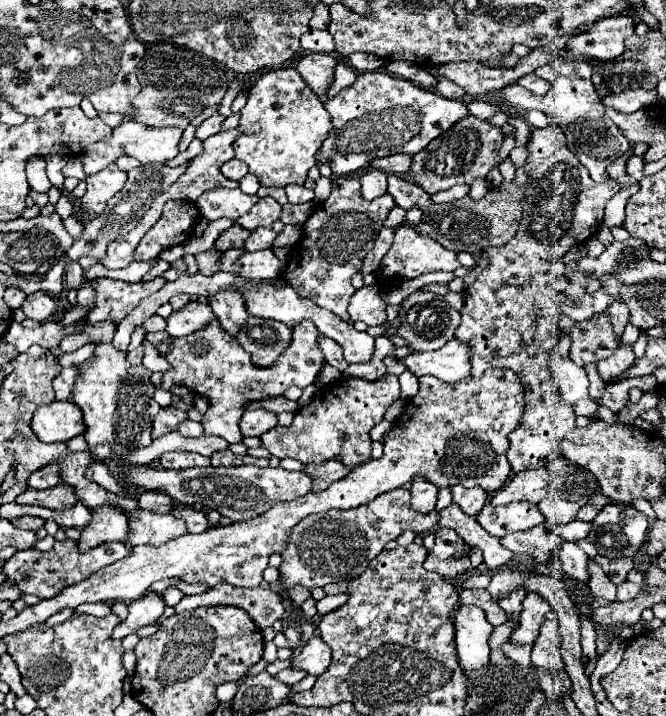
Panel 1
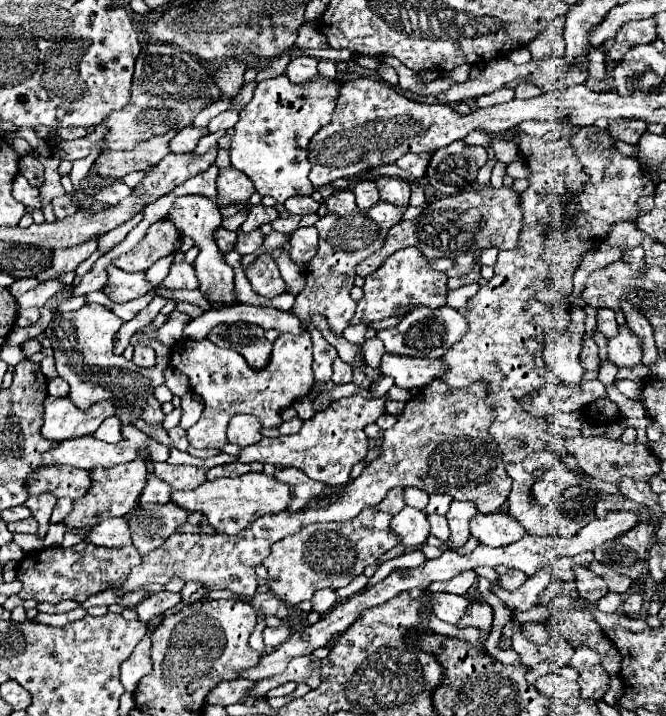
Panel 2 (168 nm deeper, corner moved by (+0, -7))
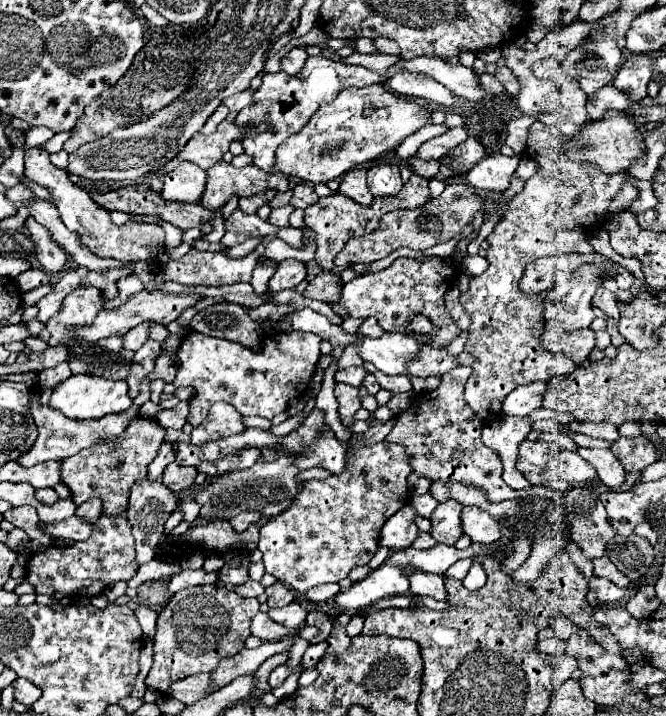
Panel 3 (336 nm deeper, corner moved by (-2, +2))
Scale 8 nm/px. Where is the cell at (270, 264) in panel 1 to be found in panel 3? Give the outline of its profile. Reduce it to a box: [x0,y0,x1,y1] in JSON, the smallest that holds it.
[269,260,307,292]

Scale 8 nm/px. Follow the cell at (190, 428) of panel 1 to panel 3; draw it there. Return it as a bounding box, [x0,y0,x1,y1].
[157,402,189,428]

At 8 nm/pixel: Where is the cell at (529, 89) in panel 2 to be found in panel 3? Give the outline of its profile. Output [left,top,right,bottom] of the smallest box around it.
[495,66,519,96]

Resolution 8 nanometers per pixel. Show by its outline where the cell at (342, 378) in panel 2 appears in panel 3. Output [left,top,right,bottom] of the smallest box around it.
[335,366,367,388]

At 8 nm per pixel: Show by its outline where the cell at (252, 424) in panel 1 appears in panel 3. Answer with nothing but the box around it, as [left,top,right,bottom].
[191,402,245,444]

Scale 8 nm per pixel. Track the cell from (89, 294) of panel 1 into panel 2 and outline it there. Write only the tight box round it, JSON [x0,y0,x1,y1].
[47,305,171,425]

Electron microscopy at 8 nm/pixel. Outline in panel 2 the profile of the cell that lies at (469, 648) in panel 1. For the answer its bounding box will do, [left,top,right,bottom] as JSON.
[431,593,471,627]

